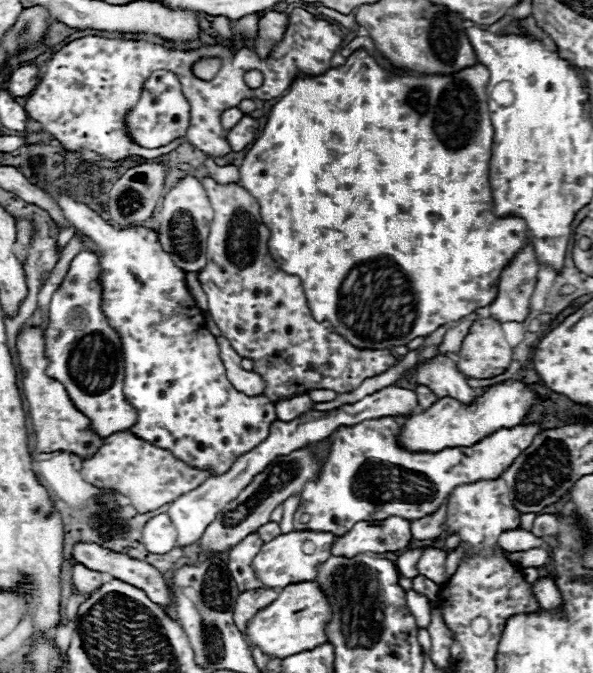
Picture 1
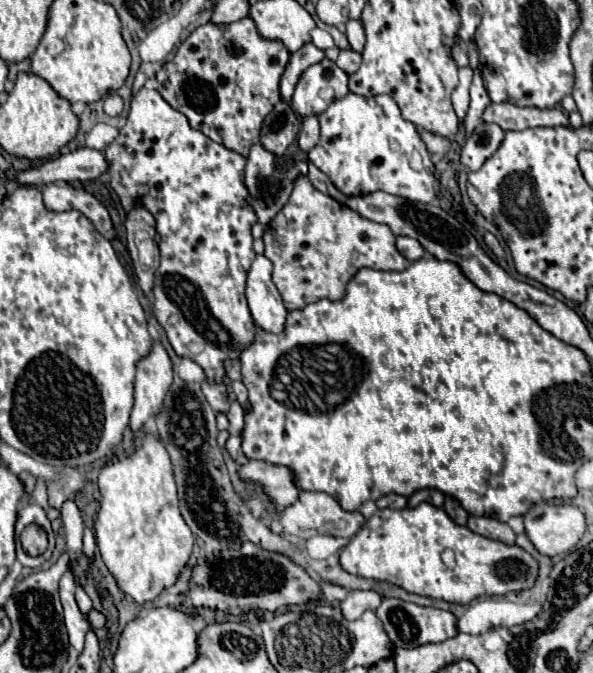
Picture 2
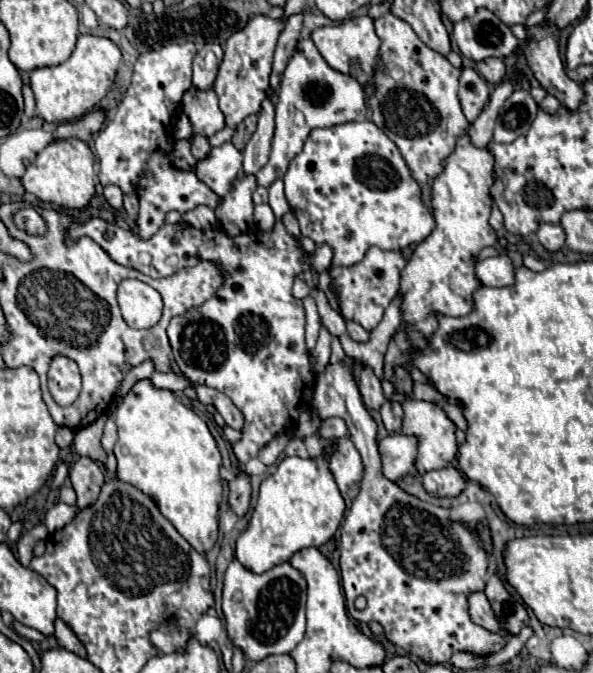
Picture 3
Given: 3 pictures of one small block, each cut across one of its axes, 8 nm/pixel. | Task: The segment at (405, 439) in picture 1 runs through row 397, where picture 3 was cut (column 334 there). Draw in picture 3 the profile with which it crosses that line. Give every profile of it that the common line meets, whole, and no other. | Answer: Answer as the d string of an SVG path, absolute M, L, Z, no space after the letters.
M324 456L294 462L292 458L284 458L276 472L262 480L248 528L236 540L236 560L254 574L290 562L296 552L326 544L336 534L344 510L344 500Z

